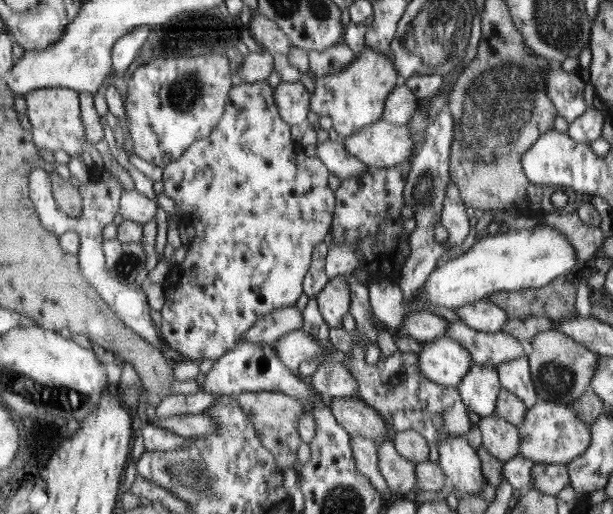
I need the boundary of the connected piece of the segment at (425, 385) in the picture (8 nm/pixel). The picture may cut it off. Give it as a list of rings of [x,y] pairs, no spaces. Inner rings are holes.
[[[354,342],[350,355],[349,371],[356,378],[357,396],[364,403],[372,407],[382,416],[394,433],[405,430],[420,432],[430,448],[430,462],[438,460],[438,440],[442,436],[464,436],[470,432],[472,418],[457,387],[447,387],[428,380],[422,376],[418,368],[418,354],[410,352],[394,352],[380,363],[366,363],[366,352],[358,343]]]

